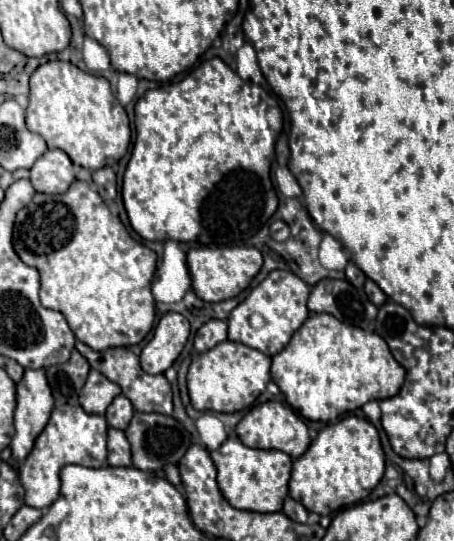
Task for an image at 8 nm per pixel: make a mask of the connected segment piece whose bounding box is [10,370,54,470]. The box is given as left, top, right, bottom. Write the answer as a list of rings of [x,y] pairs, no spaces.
[[[26,370],[16,390],[18,406],[14,412],[14,436],[10,442],[14,470],[18,470],[30,454],[30,448],[34,446],[34,440],[42,428],[48,424],[54,406],[44,370]]]

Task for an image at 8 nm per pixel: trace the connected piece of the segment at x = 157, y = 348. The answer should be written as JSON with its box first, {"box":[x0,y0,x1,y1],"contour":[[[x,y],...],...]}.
{"box":[140,312,190,374],"contour":[[[168,312],[160,318],[152,340],[142,348],[140,366],[148,374],[162,374],[180,356],[190,334],[190,322],[178,314]]]}

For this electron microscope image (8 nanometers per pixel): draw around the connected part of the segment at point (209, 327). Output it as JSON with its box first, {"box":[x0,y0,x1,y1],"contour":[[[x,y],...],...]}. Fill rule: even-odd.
{"box":[194,320,228,352],"contour":[[[208,320],[208,322],[202,324],[200,330],[196,332],[194,348],[196,348],[198,352],[206,352],[206,350],[214,348],[216,344],[220,344],[220,342],[226,340],[226,330],[228,330],[226,320]]]}

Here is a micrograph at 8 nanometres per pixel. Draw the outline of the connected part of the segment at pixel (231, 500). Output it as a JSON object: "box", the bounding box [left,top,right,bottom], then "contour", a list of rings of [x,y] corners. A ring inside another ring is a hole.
{"box":[210,434,292,512],"contour":[[[230,434],[218,450],[210,452],[210,458],[218,470],[218,488],[230,506],[252,512],[282,510],[282,502],[288,496],[288,480],[292,472],[292,458],[286,452],[248,448],[236,434]]]}

